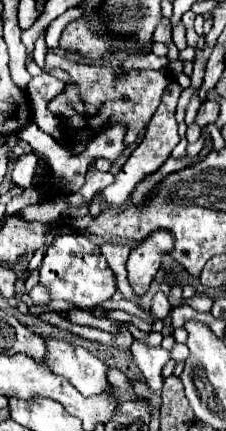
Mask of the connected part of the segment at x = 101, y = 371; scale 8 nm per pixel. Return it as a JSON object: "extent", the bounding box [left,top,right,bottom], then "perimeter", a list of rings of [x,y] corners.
{"extent":[43,338,107,396],"perimeter":[[[43,338],[47,352],[45,362],[53,374],[65,376],[83,396],[95,396],[107,388],[107,364],[89,350],[59,338]]]}

